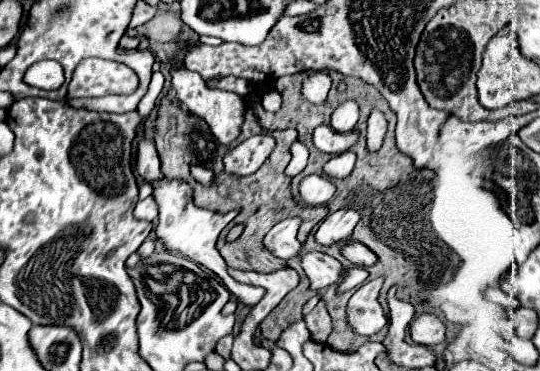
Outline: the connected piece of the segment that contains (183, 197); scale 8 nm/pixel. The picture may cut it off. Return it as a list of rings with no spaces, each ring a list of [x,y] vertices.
[[[163,178],[163,180],[155,182],[153,184],[153,198],[155,198],[157,206],[159,206],[159,224],[157,224],[155,232],[163,240],[163,244],[167,246],[167,250],[181,252],[189,260],[193,260],[193,262],[209,268],[211,272],[215,272],[223,280],[225,288],[233,296],[237,296],[239,302],[243,302],[245,306],[255,306],[265,296],[263,288],[243,286],[235,278],[231,278],[229,272],[227,272],[227,264],[225,264],[223,256],[217,250],[217,238],[219,238],[221,230],[237,216],[237,212],[221,214],[221,212],[213,212],[213,210],[195,206],[195,202],[193,202],[193,190],[183,180],[167,180],[167,178]]]

